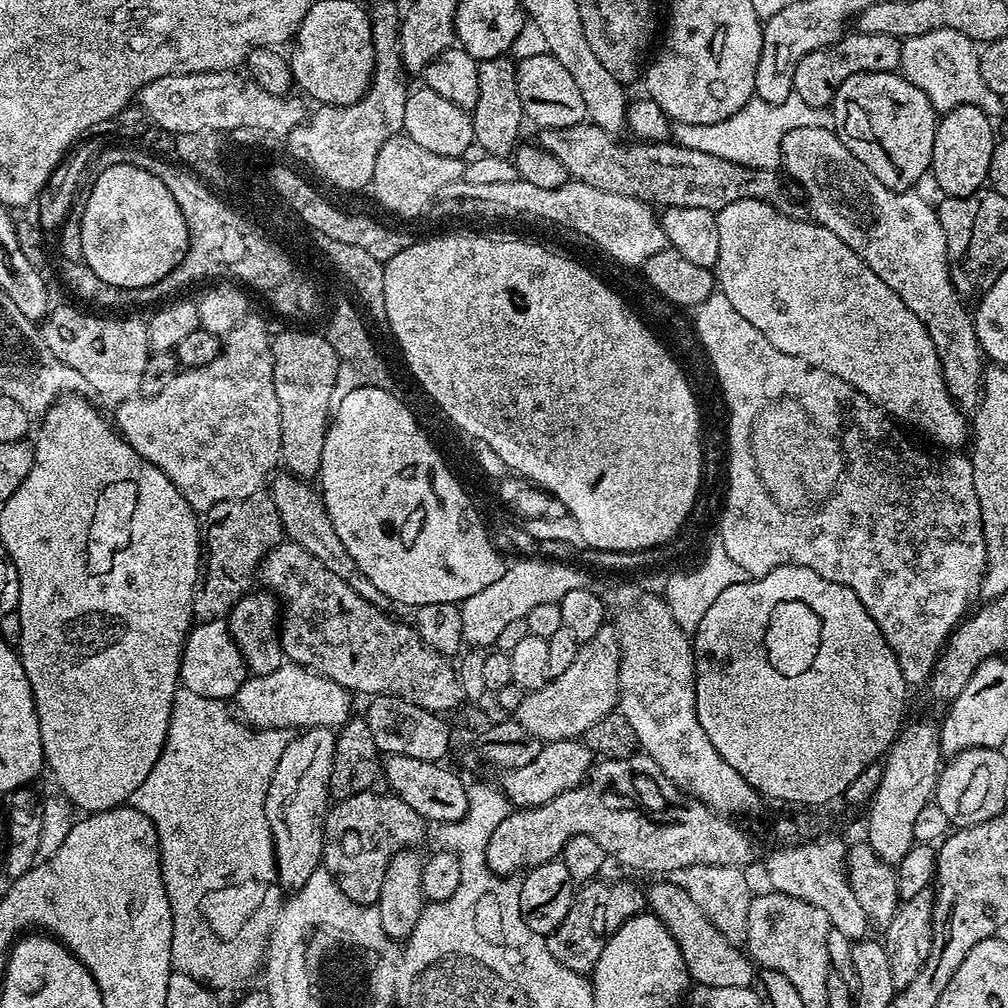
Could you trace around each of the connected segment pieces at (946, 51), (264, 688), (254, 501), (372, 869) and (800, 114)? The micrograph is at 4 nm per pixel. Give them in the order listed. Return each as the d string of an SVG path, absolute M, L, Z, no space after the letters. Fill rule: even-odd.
M939 28L903 41L900 45L900 75L904 76L943 114L958 106L978 106L989 114L997 114L1005 101L990 86L980 73L980 54L977 41L953 28Z
M284 662L280 668L265 676L249 675L244 685L236 691L234 708L236 704L239 719L254 728L335 729L353 715L352 700L353 693L338 686L338 682L312 672L301 664Z
M261 490L246 498L230 502L218 502L202 516L202 548L206 555L202 560L202 575L192 597L192 614L197 621L222 620L245 593L253 587L264 555L277 548L285 539L282 518L278 518L278 506L271 495Z
M354 794L329 807L324 826L323 867L355 904L372 906L379 901L382 878L392 857L415 849L424 840L426 821L395 794Z
M795 94L781 104L768 104L755 98L749 100L738 114L732 114L722 122L709 124L676 124L674 128L675 143L690 150L702 150L702 154L712 154L726 162L734 162L747 168L781 167L780 143L790 134L790 130L799 128L832 128L832 114L828 108L806 106L802 98Z

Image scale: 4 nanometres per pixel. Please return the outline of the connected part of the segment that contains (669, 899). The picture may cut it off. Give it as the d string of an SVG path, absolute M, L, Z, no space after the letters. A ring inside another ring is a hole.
M668 878L661 880L664 880L661 884L647 889L646 904L651 915L658 917L674 938L674 942L678 942L678 950L682 950L682 958L689 977L697 985L752 988L754 984L753 961L737 945L726 942L726 938L722 938L722 934L714 930L710 918L706 918L706 914L698 910L694 898L686 894L683 883L671 884L668 881L671 879Z

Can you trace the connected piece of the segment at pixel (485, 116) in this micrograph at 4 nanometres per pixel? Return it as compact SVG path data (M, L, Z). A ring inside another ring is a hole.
M506 56L483 60L479 63L478 100L471 110L473 143L485 155L504 157L511 155L520 138L520 126L524 123L521 99L518 97L515 63Z

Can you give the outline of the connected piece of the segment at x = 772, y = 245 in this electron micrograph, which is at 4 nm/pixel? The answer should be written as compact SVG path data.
M739 200L726 206L721 212L717 212L716 221L720 237L718 238L718 262L714 269L714 275L718 290L722 294L726 294L726 298L730 298L730 306L734 306L734 310L738 310L738 314L742 314L742 318L746 318L746 322L750 322L750 326L754 326L754 330L758 330L758 334L762 334L762 338L766 338L766 342L770 342L770 346L774 346L774 350L782 350L782 354L794 354L794 358L802 358L802 362L810 362L810 366L821 368L826 370L826 374L834 374L838 378L842 378L842 382L857 388L871 404L878 405L893 420L901 425L909 424L914 431L921 432L926 439L941 444L944 447L941 449L963 449L960 447L963 444L965 447L970 440L970 420L960 405L953 400L952 395L948 393L936 347L926 326L918 318L918 314L911 312L902 302L902 298L898 298L898 294L894 290L890 290L890 287L886 286L885 282L882 282L881 278L878 278L870 270L870 266L850 246L846 246L846 243L842 242L837 234L832 233L829 228L823 228L822 225L811 219L791 220L792 218L791 215L781 212L780 209L773 208L765 200Z

